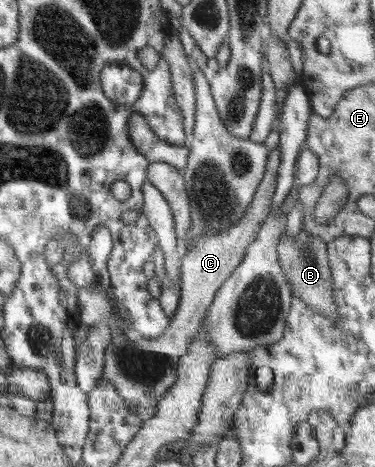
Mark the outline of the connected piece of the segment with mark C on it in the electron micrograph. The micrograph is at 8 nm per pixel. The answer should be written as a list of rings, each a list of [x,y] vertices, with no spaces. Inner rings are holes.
[[[278,143],[269,151],[263,179],[238,224],[217,232],[214,236],[201,236],[188,242],[187,252],[181,260],[181,297],[167,329],[158,338],[141,337],[136,341],[130,341],[124,333],[112,332],[111,341],[104,350],[102,377],[115,386],[117,393],[125,400],[125,406],[140,419],[146,421],[154,416],[157,402],[176,382],[180,357],[188,352],[218,289],[243,261],[248,246],[256,240],[261,226],[271,212],[270,203],[275,193],[281,161],[280,147],[281,144]]]

